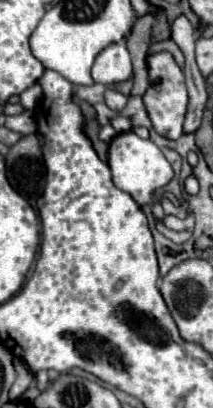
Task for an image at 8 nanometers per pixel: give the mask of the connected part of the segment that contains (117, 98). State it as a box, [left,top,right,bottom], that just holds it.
[104,89,126,111]

